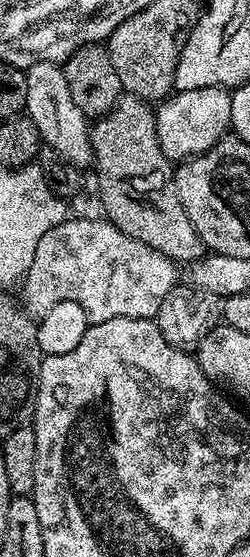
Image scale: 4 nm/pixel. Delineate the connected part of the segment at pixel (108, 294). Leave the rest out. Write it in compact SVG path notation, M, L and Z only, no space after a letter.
M67 217L43 234L42 241L38 242L38 249L35 250L33 264L22 279L22 306L29 315L39 317L50 313L50 309L54 309L58 301L74 301L82 305L92 323L110 321L114 317L155 320L158 305L162 305L162 297L166 297L166 293L170 293L170 289L177 286L177 264L162 253L150 249L150 245L134 241L129 235L119 231L114 223L109 223L107 218L99 218Z

